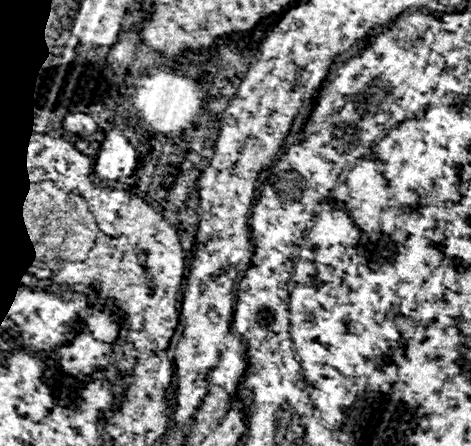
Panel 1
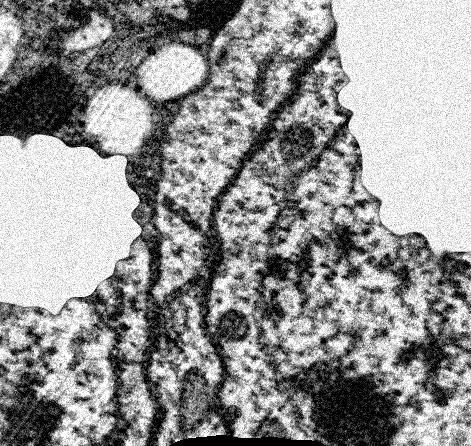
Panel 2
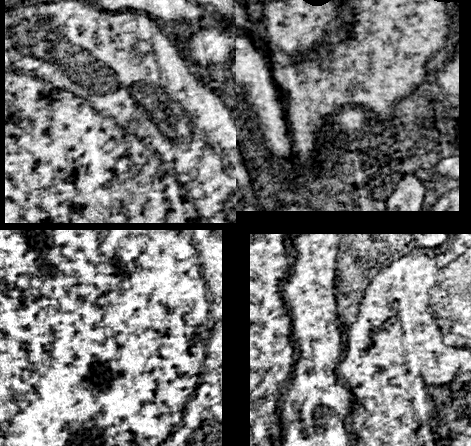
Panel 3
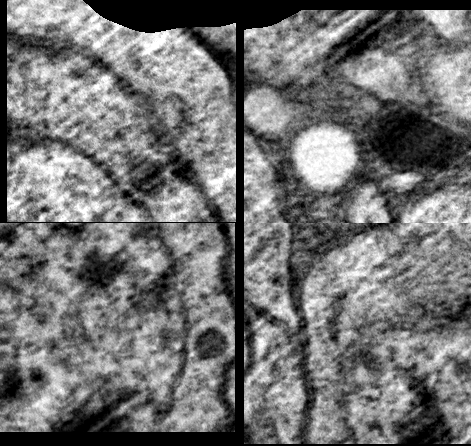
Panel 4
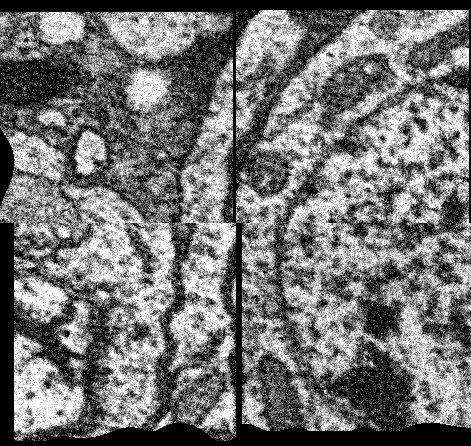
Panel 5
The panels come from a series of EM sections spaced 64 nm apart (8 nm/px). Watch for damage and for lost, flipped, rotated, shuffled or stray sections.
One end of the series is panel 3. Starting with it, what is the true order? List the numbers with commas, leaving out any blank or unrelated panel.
3, 5, 1, 4, 2

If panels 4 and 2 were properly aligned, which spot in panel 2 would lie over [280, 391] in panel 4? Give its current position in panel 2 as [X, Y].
[174, 363]

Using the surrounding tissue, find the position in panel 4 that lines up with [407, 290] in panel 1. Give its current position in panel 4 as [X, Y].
[68, 312]

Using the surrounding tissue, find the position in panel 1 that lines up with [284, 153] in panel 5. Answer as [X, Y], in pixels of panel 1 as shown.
[305, 166]

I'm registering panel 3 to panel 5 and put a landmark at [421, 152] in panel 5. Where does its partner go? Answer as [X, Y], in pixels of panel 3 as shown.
[91, 174]

